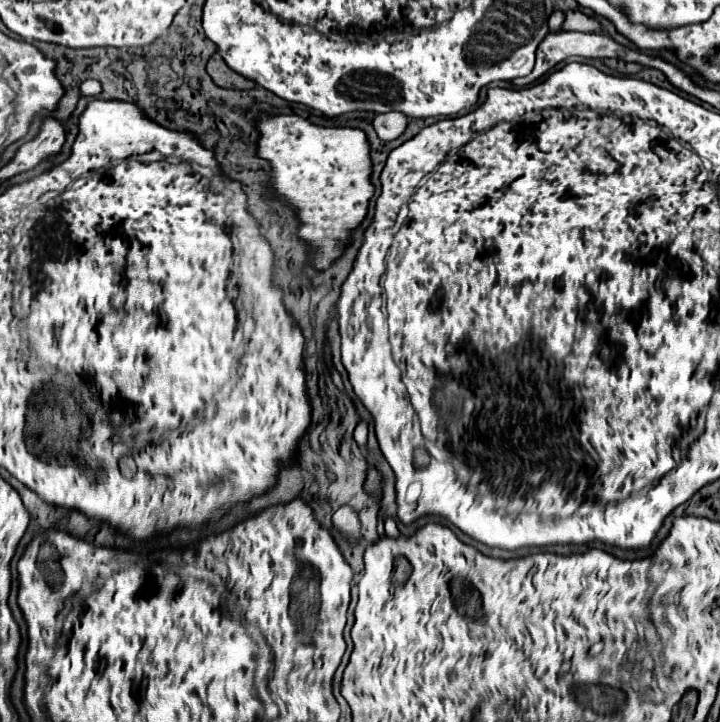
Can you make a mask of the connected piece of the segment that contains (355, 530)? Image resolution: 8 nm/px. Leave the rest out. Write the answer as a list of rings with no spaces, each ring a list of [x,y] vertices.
[[[350,505],[340,507],[332,517],[334,529],[338,529],[350,543],[360,541],[360,517],[356,517],[356,511]]]

